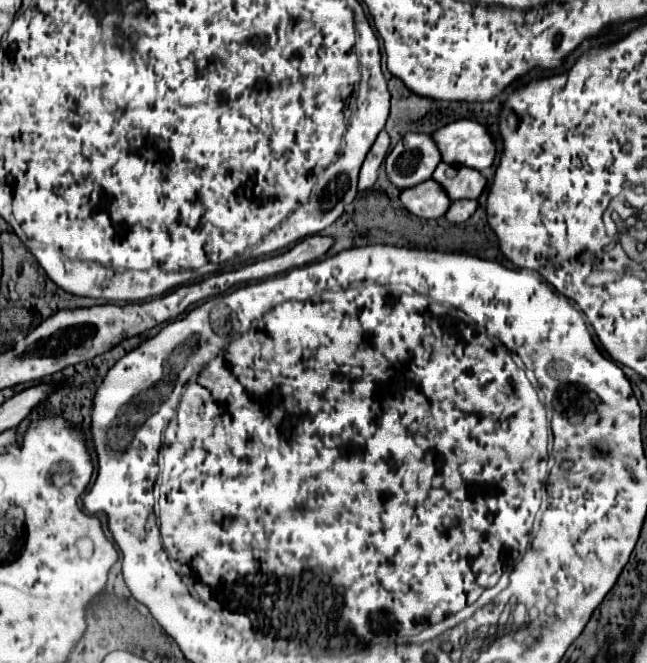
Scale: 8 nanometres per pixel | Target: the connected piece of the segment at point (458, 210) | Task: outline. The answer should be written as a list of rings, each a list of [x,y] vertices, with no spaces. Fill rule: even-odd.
[[[460,199],[460,201],[454,201],[454,203],[450,205],[450,209],[446,211],[446,219],[448,219],[450,223],[464,223],[474,211],[476,211],[476,201]]]

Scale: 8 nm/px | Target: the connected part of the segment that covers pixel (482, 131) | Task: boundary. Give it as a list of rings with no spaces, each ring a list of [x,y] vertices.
[[[460,119],[444,125],[432,135],[438,151],[442,153],[442,161],[450,165],[464,165],[470,169],[486,169],[492,165],[496,157],[496,147],[486,127]]]

